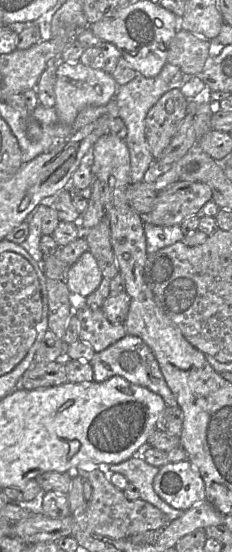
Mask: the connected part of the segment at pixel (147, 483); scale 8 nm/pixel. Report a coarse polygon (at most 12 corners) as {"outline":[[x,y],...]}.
{"outline":[[144,448],[119,464],[97,466],[119,473],[137,487],[141,500],[158,508],[168,521],[185,511],[156,494],[160,468],[143,459]]}

